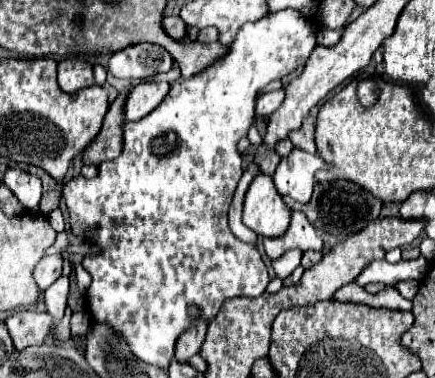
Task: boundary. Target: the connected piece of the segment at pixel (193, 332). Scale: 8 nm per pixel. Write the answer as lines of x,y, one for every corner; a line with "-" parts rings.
201,320
201,324
193,324
193,328
189,328
189,332
183,332
179,338
177,338
177,350
175,350
175,358
179,362
187,362
187,358
199,354
201,350
201,344
203,344
203,338
205,338
205,330
207,330
207,324
205,320

